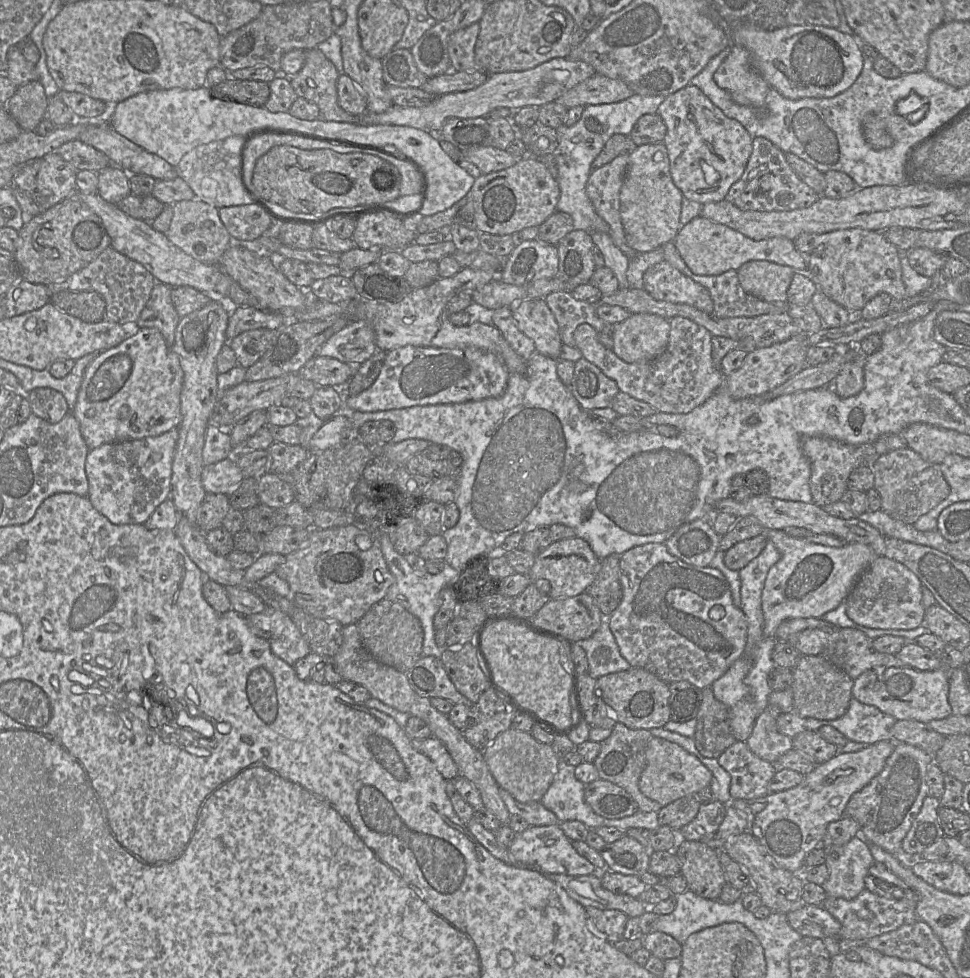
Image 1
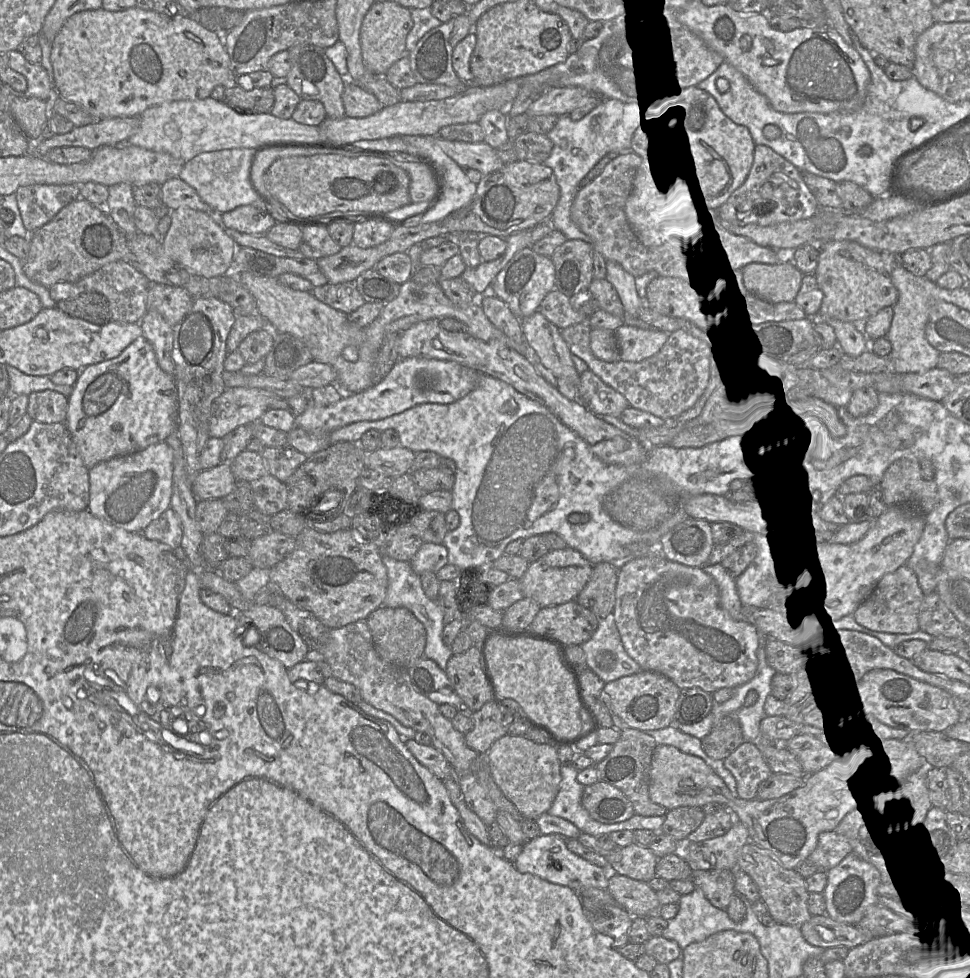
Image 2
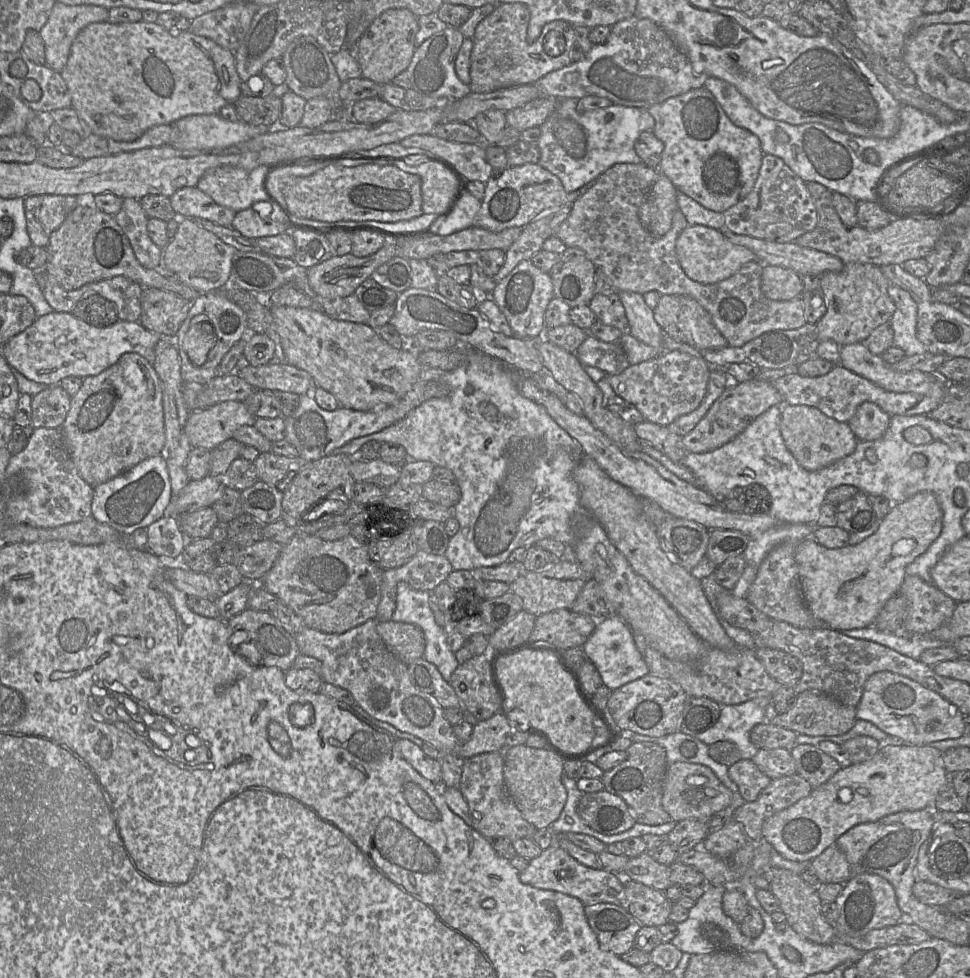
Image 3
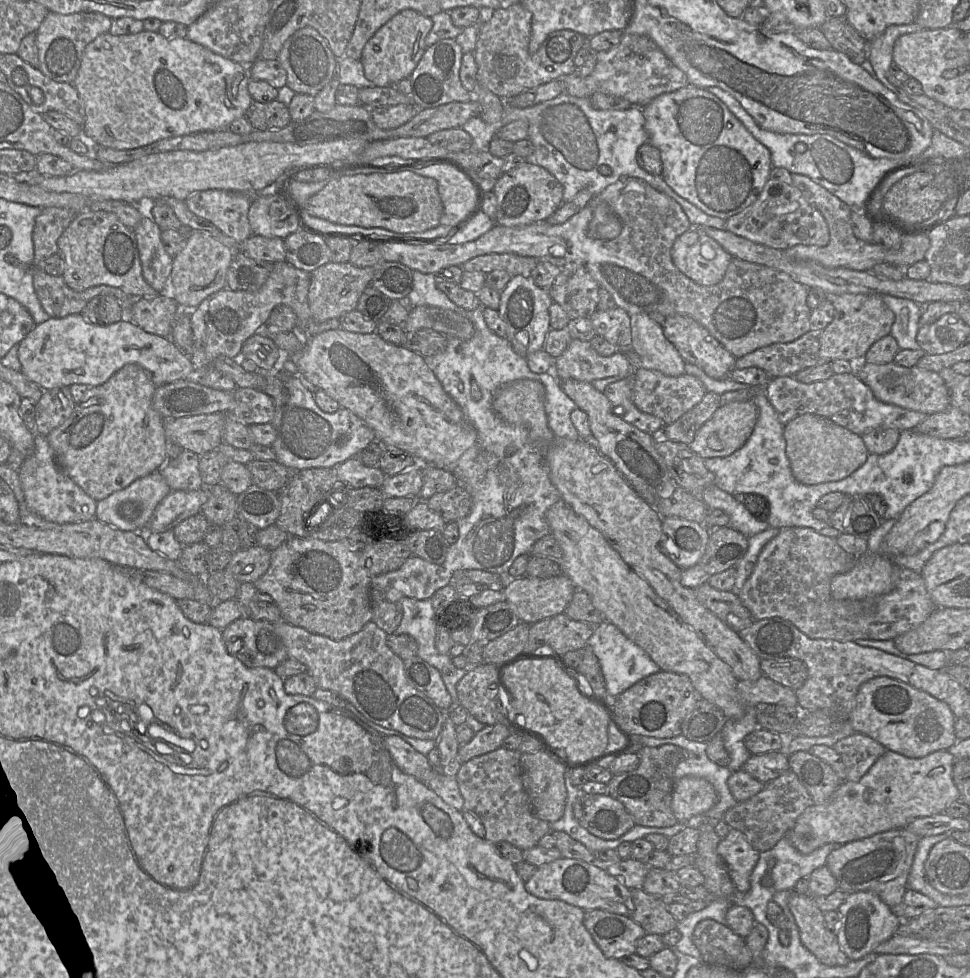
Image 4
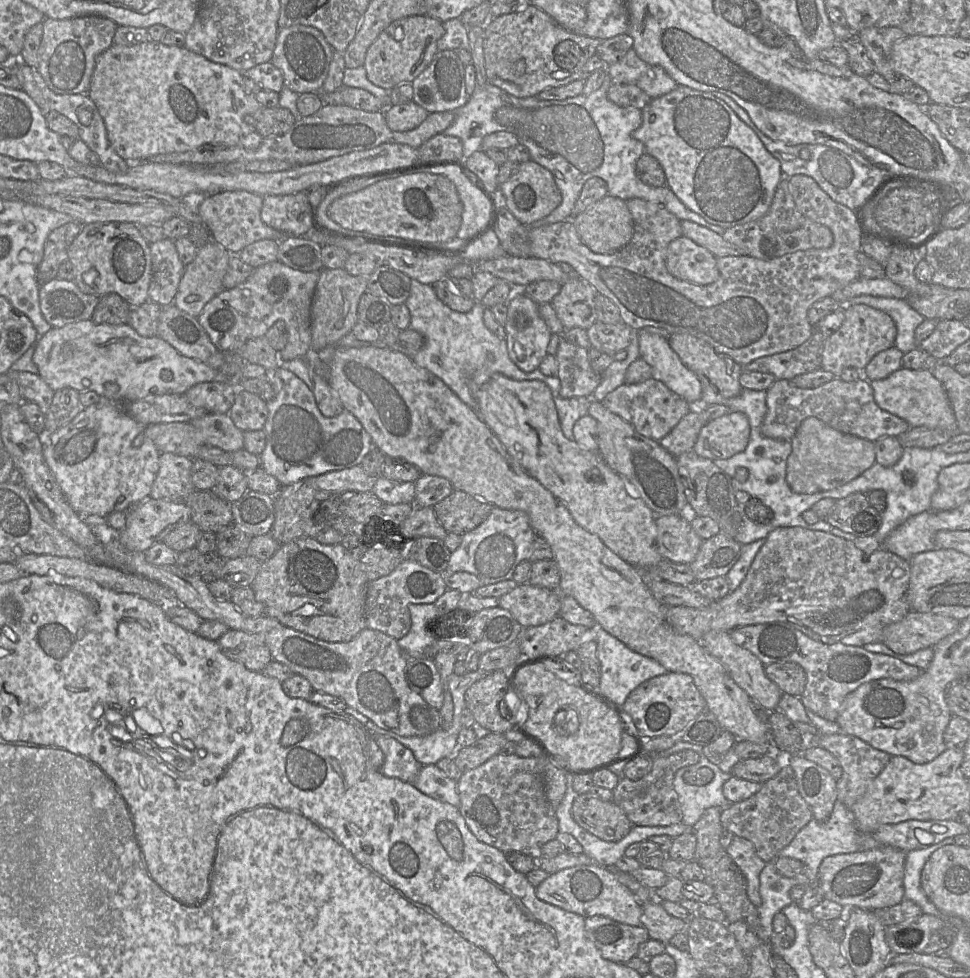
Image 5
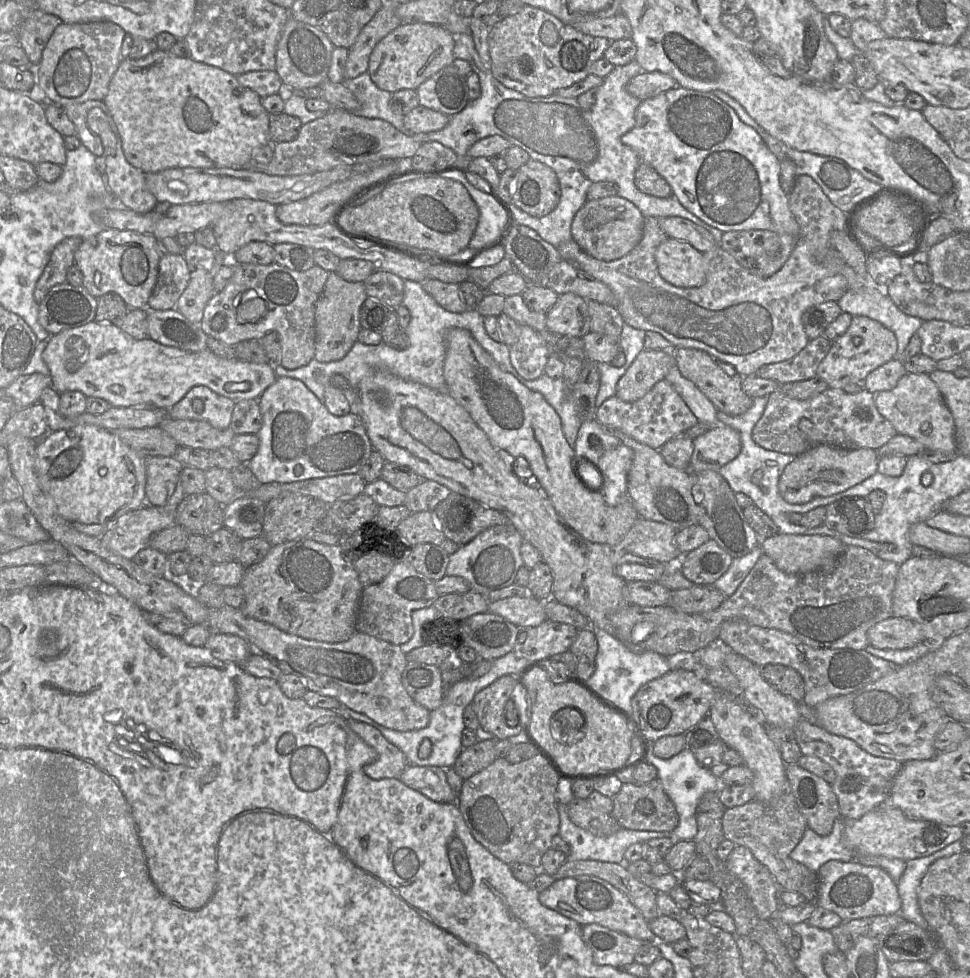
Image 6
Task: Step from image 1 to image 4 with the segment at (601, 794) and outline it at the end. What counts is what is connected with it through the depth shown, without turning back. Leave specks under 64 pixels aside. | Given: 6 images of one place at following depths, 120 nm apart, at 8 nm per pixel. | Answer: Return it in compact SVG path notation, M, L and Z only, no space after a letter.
M581 792L574 803L573 813L583 828L605 840L617 839L635 825L624 805L608 794Z

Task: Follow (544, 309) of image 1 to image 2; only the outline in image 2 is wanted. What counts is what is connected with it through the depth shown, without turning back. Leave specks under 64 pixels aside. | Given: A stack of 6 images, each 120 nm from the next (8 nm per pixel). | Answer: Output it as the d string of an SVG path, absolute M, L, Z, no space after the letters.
M539 310L521 320L525 343L535 351L540 361L557 378L566 378L576 387L580 381L572 353L560 329Z

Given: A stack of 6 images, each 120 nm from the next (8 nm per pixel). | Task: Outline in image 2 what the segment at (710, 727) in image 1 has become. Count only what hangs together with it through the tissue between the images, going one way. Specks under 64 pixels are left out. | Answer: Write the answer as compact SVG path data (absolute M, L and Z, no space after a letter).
M734 714L722 717L713 726L710 733L700 740L707 756L715 760L724 760L744 742L740 723Z

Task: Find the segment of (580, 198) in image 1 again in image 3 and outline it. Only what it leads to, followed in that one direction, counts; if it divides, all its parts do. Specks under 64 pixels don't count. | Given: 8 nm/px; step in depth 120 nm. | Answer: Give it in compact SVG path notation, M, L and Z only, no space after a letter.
M559 99L554 111L540 125L539 164L556 175L566 192L574 192L596 180L617 163L641 163L634 144L643 131L653 131L654 118L648 108L612 104L578 112L578 99Z

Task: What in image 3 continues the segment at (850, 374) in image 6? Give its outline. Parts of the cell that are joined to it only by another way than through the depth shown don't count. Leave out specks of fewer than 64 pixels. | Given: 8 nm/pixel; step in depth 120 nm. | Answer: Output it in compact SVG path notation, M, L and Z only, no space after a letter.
M844 263L840 272L825 272L820 276L825 296L826 313L816 323L820 342L832 340L840 347L863 342L872 331L890 322L896 307L888 295L889 281L880 266L863 263Z

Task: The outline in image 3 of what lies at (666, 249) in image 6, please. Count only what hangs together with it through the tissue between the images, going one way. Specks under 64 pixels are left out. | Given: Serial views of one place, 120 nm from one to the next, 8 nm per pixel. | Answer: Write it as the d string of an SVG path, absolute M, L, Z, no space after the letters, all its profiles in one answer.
M688 225L676 240L676 254L686 275L703 284L720 282L738 271L750 261L758 261L748 248L732 243L723 230L704 225Z

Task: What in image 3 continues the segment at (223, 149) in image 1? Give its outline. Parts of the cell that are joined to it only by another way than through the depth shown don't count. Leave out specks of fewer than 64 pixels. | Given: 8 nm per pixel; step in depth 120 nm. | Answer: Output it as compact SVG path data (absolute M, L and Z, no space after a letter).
M224 165L206 172L197 188L210 196L218 205L239 212L258 201L270 201L267 189L267 166L253 170Z

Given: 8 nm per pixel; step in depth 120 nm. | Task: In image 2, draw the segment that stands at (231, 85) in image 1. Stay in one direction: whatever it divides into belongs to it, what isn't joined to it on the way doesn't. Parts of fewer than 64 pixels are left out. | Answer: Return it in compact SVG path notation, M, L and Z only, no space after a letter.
M236 84L226 88L224 102L240 113L262 114L271 112L275 96L271 86L245 90Z

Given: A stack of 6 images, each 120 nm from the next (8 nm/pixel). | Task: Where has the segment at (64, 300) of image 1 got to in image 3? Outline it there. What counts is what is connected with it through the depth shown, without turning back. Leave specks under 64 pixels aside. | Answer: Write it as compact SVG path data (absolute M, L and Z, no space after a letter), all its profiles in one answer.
M99 294L80 299L71 314L95 327L108 327L119 320L116 304Z

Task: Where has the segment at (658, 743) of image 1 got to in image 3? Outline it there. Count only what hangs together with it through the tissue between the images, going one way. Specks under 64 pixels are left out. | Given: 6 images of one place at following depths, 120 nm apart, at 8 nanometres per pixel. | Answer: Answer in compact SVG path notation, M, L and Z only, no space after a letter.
M675 762L668 766L663 781L662 806L672 821L686 819L708 820L725 809L732 801L732 792L707 766L689 762Z

